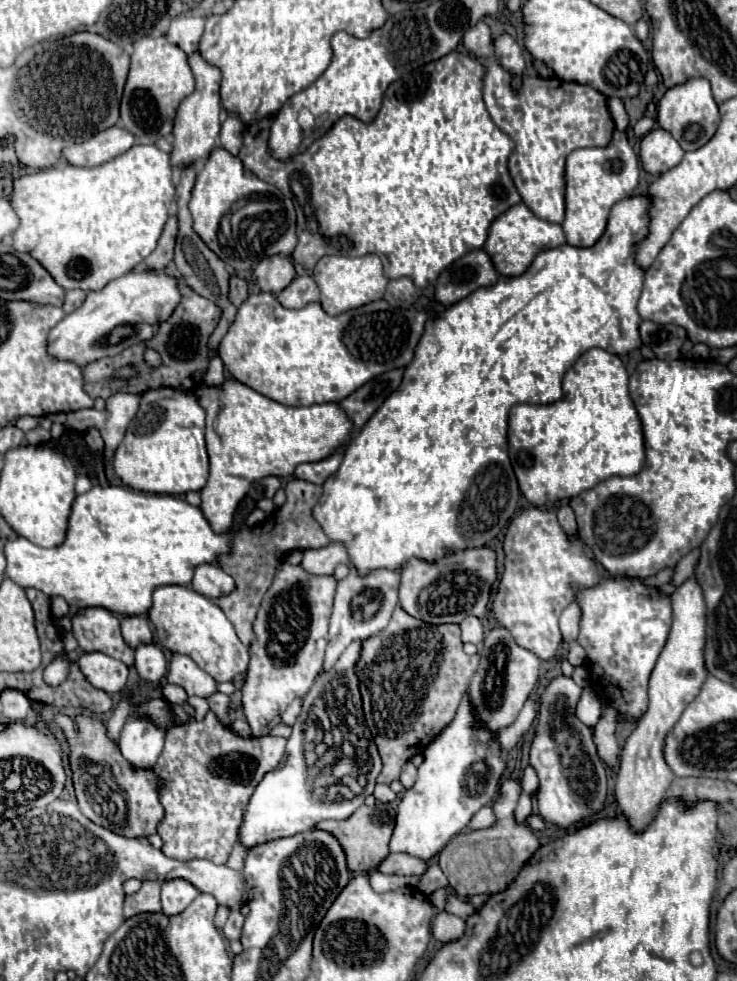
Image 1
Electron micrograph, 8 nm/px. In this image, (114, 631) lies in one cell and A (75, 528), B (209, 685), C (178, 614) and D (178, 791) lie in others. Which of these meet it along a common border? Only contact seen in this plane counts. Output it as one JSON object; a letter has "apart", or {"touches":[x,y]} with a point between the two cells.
{"A":{"touches":[102,608]},"B":"apart","C":"apart","D":"apart"}

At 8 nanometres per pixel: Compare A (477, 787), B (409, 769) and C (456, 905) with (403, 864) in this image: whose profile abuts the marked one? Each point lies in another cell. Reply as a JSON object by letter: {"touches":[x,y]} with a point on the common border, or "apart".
{"A":{"touches":[410,856]},"B":"apart","C":"apart"}

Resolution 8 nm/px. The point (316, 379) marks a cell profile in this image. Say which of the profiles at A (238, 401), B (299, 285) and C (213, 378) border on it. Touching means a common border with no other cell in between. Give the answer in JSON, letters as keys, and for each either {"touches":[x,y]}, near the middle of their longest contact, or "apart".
{"A":{"touches":[276,400]},"B":{"touches":[293,308]},"C":{"touches":[223,365]}}

